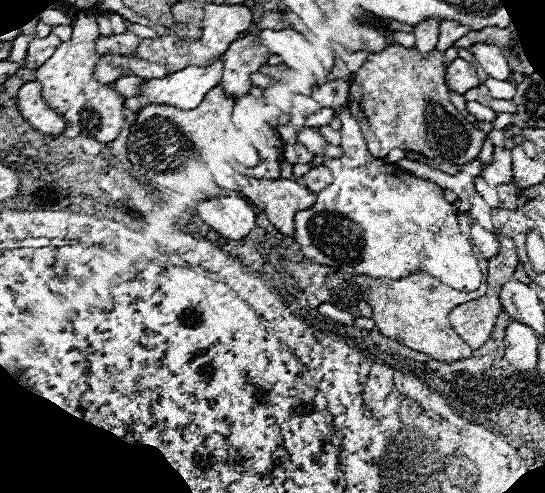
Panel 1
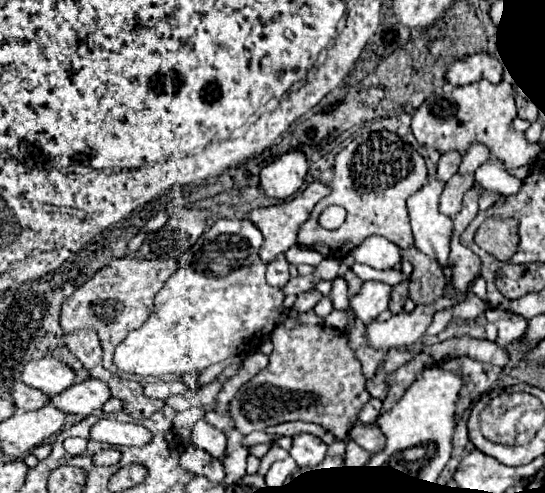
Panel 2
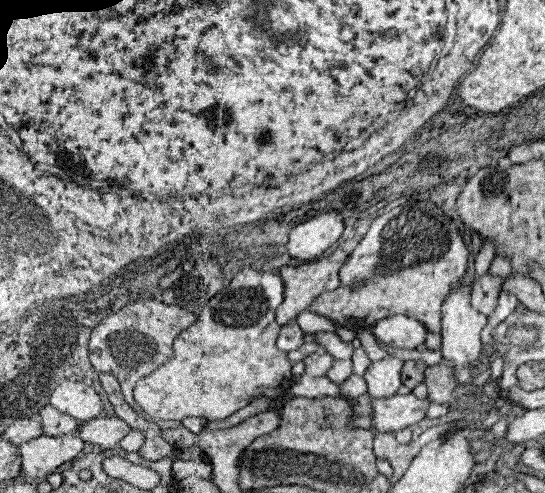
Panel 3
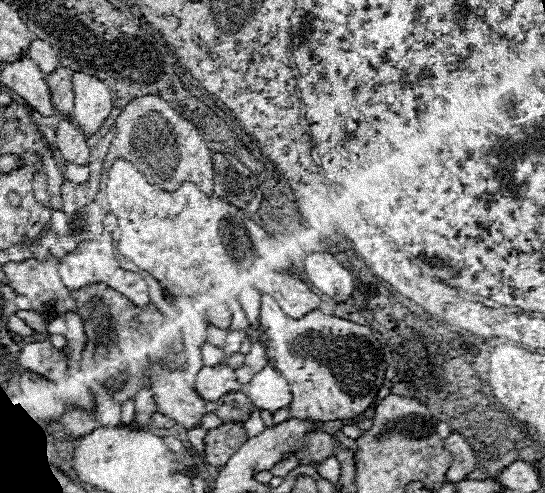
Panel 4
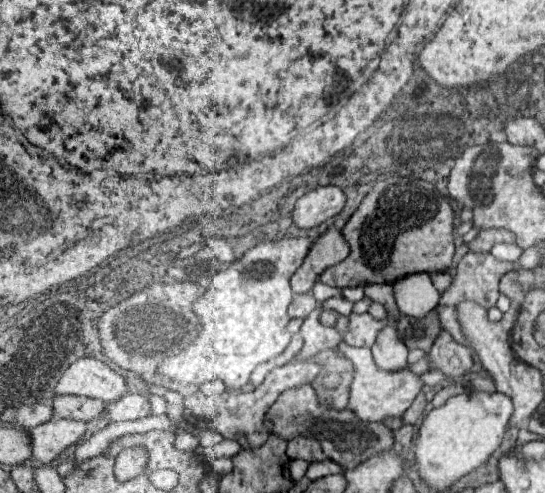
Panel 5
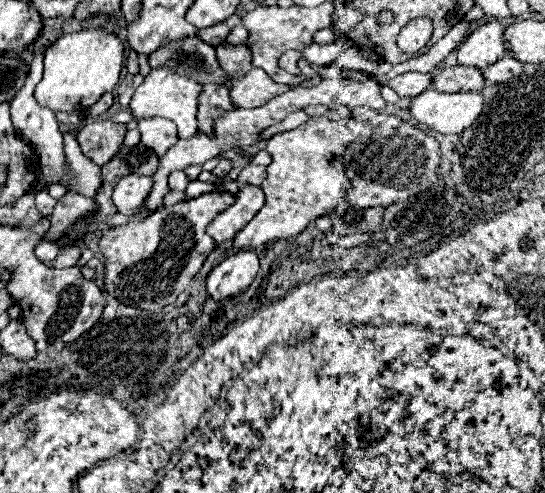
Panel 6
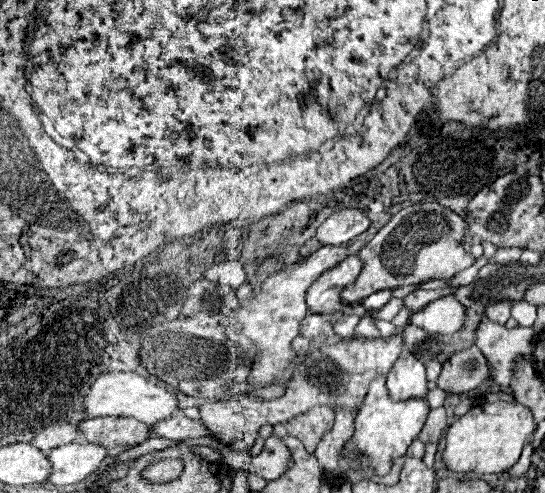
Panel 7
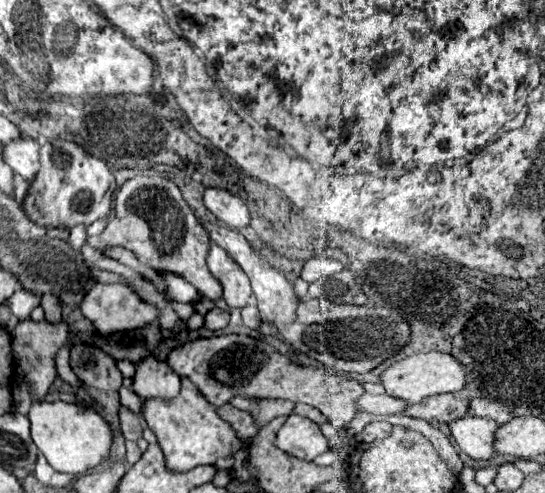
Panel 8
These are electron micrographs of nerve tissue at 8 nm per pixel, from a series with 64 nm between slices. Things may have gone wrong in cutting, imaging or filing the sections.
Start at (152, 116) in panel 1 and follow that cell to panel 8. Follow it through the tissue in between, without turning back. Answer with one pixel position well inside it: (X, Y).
(149, 213)

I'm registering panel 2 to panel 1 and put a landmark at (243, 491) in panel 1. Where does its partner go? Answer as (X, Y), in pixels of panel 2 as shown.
(32, 63)

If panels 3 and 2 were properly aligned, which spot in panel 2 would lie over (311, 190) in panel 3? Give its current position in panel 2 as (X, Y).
(265, 136)

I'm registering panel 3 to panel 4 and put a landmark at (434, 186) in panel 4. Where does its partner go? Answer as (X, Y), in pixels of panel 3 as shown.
(268, 103)

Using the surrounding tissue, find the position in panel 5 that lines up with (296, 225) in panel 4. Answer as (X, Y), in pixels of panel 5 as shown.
(252, 212)

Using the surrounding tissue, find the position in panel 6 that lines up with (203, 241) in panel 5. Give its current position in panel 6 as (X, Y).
(347, 249)

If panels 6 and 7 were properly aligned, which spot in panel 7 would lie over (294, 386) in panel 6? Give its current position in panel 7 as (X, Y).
(282, 118)

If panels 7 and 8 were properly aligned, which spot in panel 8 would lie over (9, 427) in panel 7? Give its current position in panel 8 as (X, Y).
(543, 402)

